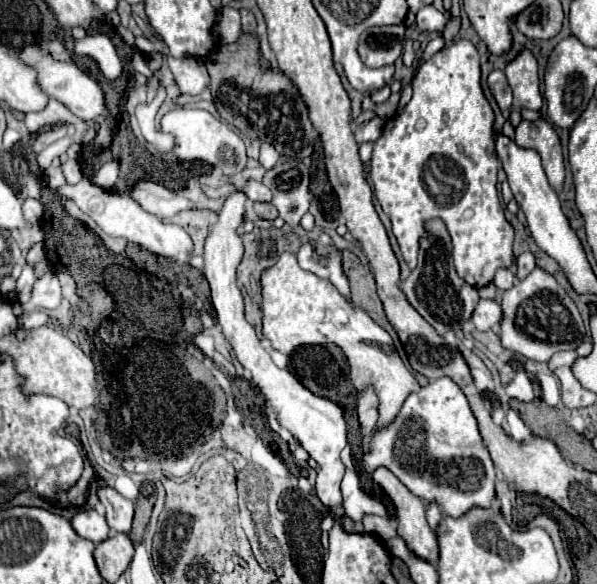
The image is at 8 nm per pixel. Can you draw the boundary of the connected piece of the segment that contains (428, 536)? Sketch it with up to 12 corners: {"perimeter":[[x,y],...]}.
{"perimeter":[[389,469],[373,481],[391,497],[409,553],[437,563],[439,547],[417,499]]}

